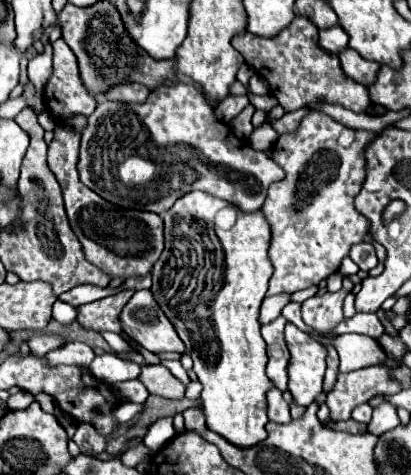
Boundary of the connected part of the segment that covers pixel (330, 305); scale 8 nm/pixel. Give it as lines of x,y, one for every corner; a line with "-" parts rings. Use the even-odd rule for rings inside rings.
343,279
342,290
338,293
326,293
320,299
308,299
302,303
302,319
308,327
328,333
342,321
342,303
345,296
354,287
348,279

